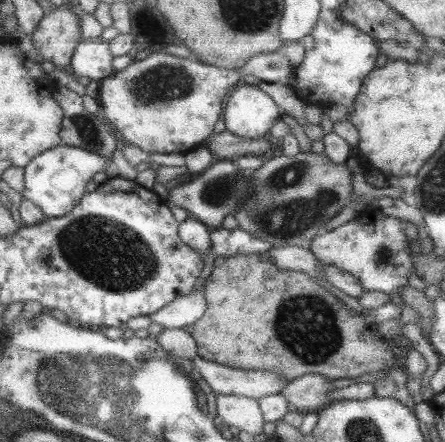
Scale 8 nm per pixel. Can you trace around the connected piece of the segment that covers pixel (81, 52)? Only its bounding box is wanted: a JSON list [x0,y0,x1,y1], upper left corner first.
[69,37,115,85]

